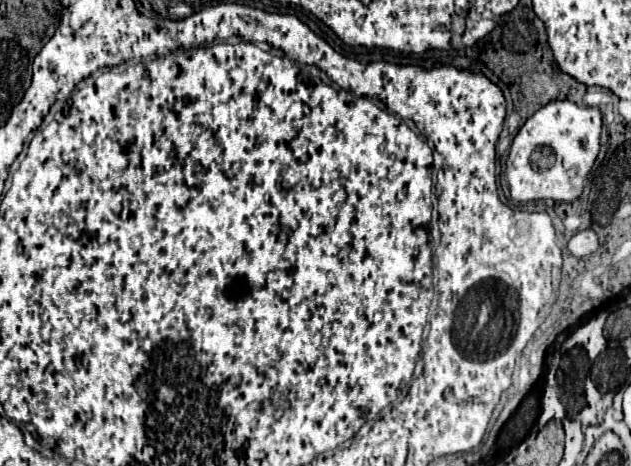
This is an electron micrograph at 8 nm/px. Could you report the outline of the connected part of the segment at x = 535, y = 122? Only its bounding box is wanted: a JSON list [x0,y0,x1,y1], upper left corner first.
[505,101,601,201]

